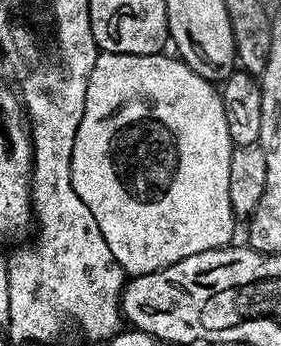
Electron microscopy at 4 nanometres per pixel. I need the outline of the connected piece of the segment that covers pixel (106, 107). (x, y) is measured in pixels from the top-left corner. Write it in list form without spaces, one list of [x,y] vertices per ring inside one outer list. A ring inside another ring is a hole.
[[[103,52],[92,66],[92,74],[88,78],[88,94],[84,98],[84,118],[80,118],[80,126],[76,130],[76,142],[72,146],[72,186],[92,210],[92,218],[96,218],[96,226],[100,226],[100,234],[104,234],[104,242],[108,242],[108,250],[122,271],[131,277],[143,276],[146,272],[159,272],[161,268],[172,266],[192,254],[207,252],[213,248],[224,248],[231,243],[234,236],[236,217],[228,202],[228,162],[232,162],[232,154],[236,145],[228,134],[228,120],[224,118],[224,106],[219,89],[200,74],[196,74],[188,65],[173,55],[129,56],[128,54],[112,54]]]

